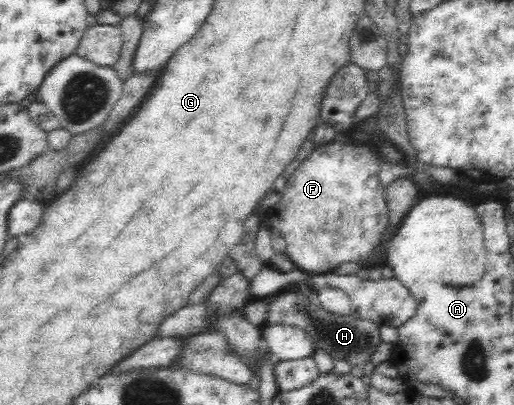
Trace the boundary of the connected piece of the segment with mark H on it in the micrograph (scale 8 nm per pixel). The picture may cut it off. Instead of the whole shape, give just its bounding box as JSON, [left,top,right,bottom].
[267,291,382,366]

